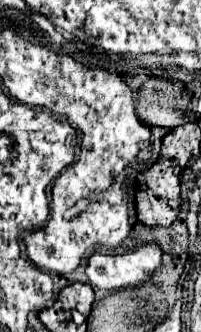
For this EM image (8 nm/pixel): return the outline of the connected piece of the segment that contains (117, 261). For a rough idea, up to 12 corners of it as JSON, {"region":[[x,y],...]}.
{"region":[[148,244],[126,254],[94,254],[92,286],[120,290],[144,284],[162,248]]}

